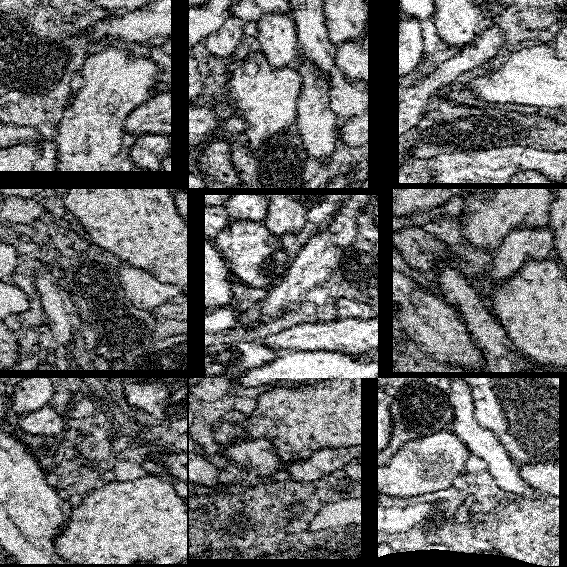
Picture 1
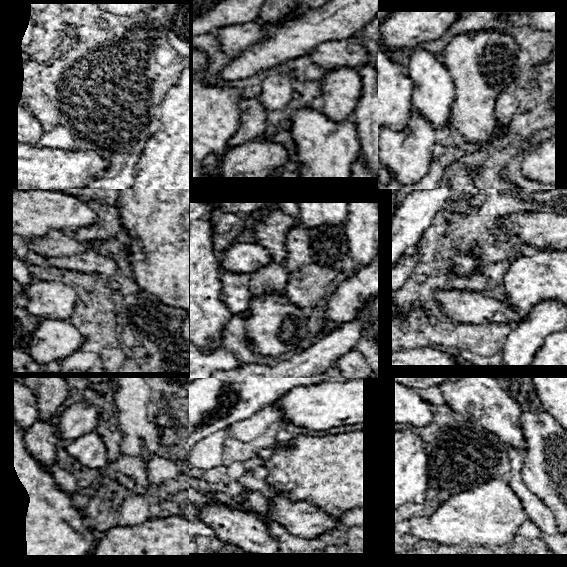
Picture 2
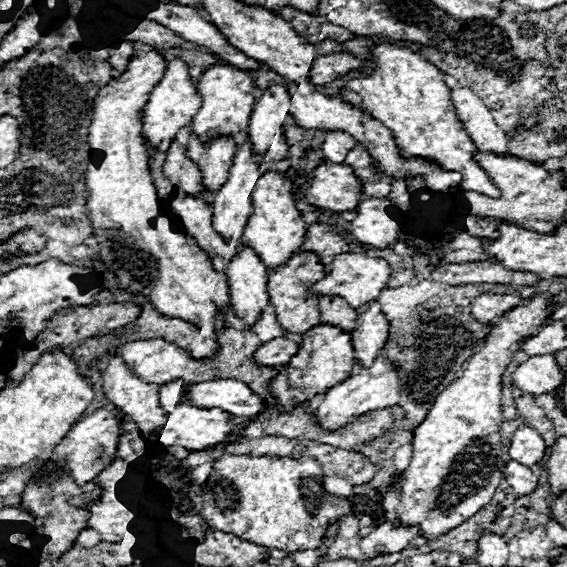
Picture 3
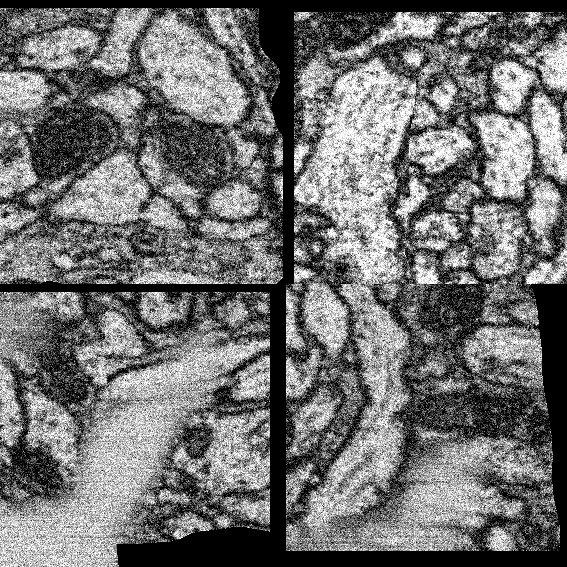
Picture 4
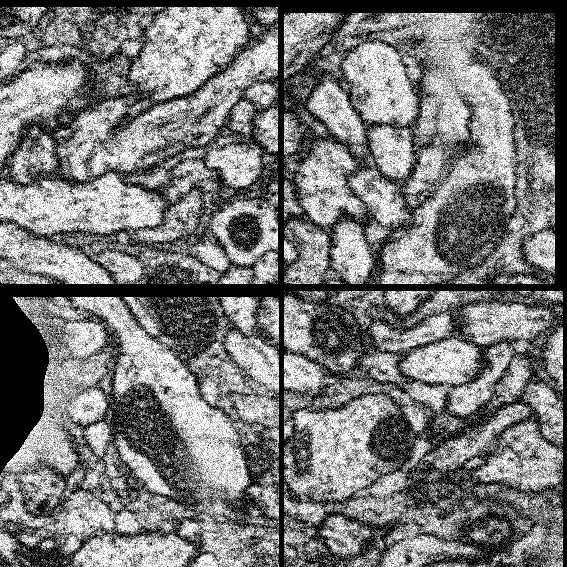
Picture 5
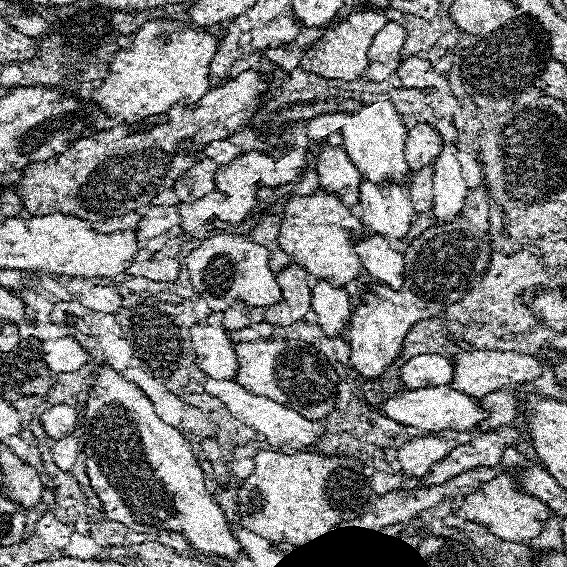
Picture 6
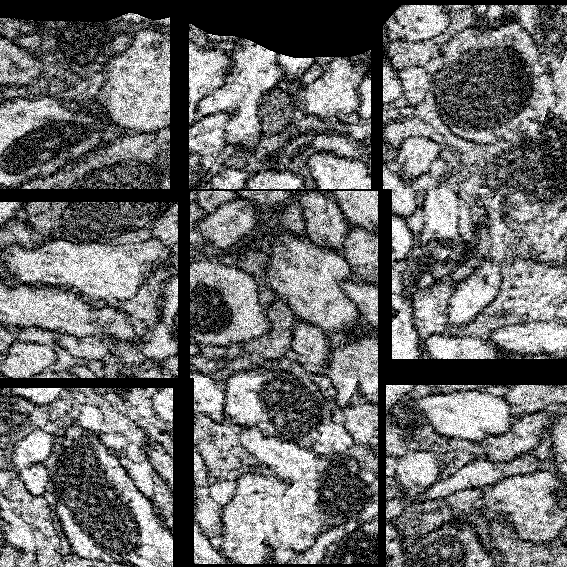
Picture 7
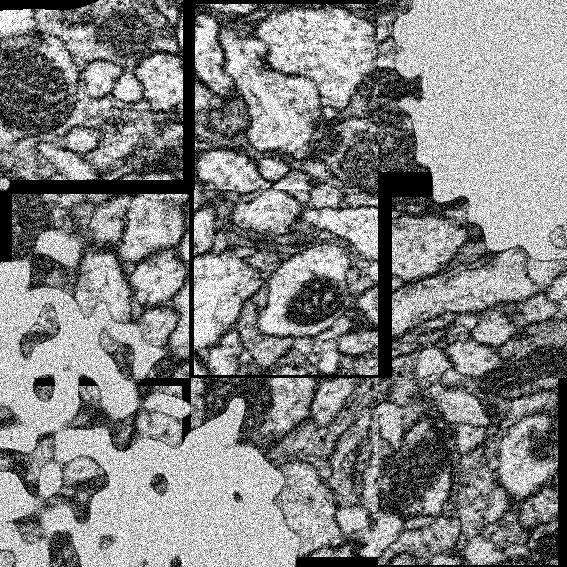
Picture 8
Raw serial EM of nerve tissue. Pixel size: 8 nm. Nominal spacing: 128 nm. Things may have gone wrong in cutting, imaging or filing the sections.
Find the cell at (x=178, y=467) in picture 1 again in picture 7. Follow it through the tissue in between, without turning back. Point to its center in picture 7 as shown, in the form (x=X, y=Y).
(x=363, y=558)

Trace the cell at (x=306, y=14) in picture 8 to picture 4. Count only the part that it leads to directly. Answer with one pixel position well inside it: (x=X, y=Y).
(x=351, y=176)

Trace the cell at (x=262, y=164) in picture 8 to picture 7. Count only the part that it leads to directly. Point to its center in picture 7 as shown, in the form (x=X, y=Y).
(x=231, y=181)

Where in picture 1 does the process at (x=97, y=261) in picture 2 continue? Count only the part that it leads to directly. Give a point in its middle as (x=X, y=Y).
(x=24, y=211)

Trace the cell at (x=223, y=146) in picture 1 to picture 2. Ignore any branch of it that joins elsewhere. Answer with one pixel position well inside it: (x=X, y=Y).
(x=273, y=233)

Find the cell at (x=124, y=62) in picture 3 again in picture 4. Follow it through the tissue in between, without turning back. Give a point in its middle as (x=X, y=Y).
(x=390, y=288)

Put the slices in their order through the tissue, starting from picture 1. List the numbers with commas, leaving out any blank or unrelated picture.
1, 2, 4, 3, 5, 6, 7, 8

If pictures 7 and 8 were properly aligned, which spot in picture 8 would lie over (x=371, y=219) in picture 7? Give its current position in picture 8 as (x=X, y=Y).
(x=160, y=226)

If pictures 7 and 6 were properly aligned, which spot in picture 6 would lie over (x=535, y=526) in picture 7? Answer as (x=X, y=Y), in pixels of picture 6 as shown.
(x=533, y=525)

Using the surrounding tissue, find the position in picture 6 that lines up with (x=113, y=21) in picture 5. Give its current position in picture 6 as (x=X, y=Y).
(x=71, y=64)

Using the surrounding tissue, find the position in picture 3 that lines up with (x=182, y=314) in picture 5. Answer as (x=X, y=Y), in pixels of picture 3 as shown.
(x=425, y=359)

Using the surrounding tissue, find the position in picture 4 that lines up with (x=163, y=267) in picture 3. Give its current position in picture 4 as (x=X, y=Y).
(x=352, y=496)

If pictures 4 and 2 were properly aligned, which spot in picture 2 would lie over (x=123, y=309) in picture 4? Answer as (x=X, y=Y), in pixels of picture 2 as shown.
(x=241, y=347)

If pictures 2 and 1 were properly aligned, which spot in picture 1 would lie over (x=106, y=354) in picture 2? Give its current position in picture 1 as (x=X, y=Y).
(x=64, y=311)

